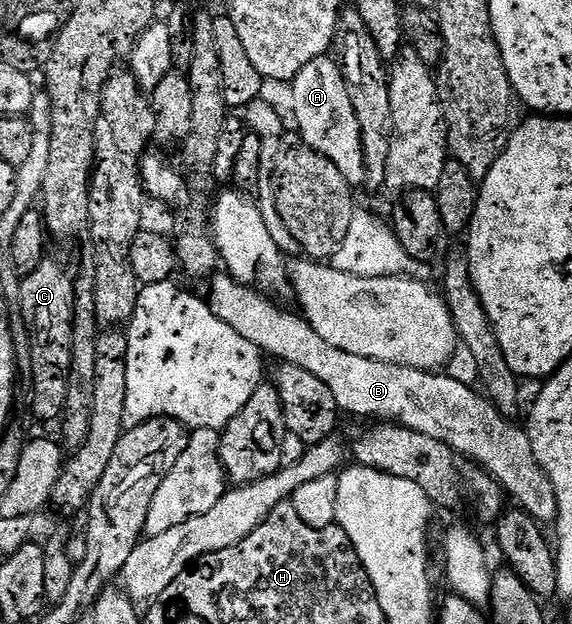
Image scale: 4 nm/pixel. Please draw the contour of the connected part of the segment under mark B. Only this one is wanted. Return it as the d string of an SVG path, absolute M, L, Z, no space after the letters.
M220 272L211 279L210 285L212 285L212 291L206 294L206 301L211 306L214 316L221 318L222 322L228 324L233 328L234 332L238 332L239 335L244 336L246 340L250 340L250 343L256 345L258 349L263 351L265 355L270 355L279 360L281 363L289 362L294 364L298 368L306 368L306 372L310 372L314 376L318 376L318 380L322 380L322 384L326 384L326 388L330 388L330 392L334 392L334 400L340 405L341 411L345 415L357 414L360 418L372 418L368 420L398 420L399 425L410 428L414 432L422 432L422 436L434 436L434 440L442 440L452 450L455 450L457 454L467 458L469 461L476 463L480 469L485 470L489 476L495 478L496 483L503 488L505 495L509 499L512 498L517 507L521 510L525 510L531 518L535 518L537 522L541 524L552 524L556 521L556 493L554 492L554 484L550 484L550 480L546 476L546 472L538 464L538 460L534 456L534 448L530 444L527 433L523 429L520 430L509 419L496 410L496 407L489 402L479 389L471 390L464 382L459 382L456 378L451 378L450 375L444 374L448 372L433 372L431 370L419 370L418 368L410 368L409 366L399 366L398 364L386 364L382 360L370 360L366 356L350 356L350 352L342 352L342 348L334 348L334 344L326 344L326 340L322 340L322 336L318 336L318 332L314 332L314 328L309 322L304 319L299 313L293 312L290 314L288 311L283 310L280 306L275 306L271 302L267 293L261 292L255 285L239 282L237 278L233 278L231 274L227 272Z

